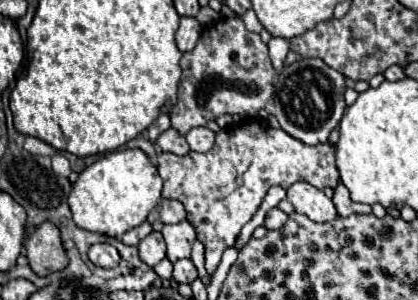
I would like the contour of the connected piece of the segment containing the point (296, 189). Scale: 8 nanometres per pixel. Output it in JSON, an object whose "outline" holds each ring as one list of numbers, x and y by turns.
{"outline":[[308,182,292,184,288,188,288,200,292,202,296,212,308,216,314,222,328,222,338,216,332,200]]}

